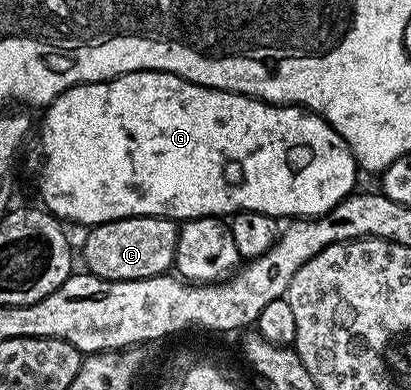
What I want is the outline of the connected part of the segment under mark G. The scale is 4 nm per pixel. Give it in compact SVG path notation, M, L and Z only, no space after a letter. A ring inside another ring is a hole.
M146 69L140 73L122 73L120 77L114 77L112 81L90 81L84 85L74 85L69 87L61 95L57 95L57 99L53 99L53 103L46 106L42 110L43 122L38 122L37 137L39 133L39 197L42 208L52 213L54 217L58 217L60 222L80 221L83 227L100 225L101 223L109 223L117 219L125 219L126 217L169 217L176 223L192 221L195 217L218 217L237 213L239 210L257 211L264 213L276 219L306 219L309 217L320 217L322 213L328 213L333 207L337 207L337 203L341 203L345 198L350 197L355 185L355 173L357 174L357 166L355 157L351 154L351 148L345 143L345 139L341 139L341 135L337 135L337 131L325 118L319 117L316 113L312 113L309 109L304 109L298 105L277 105L270 101L261 101L257 97L246 97L244 93L230 93L224 89L210 89L204 85L198 85L192 81L181 79L172 73L160 73L153 69Z

